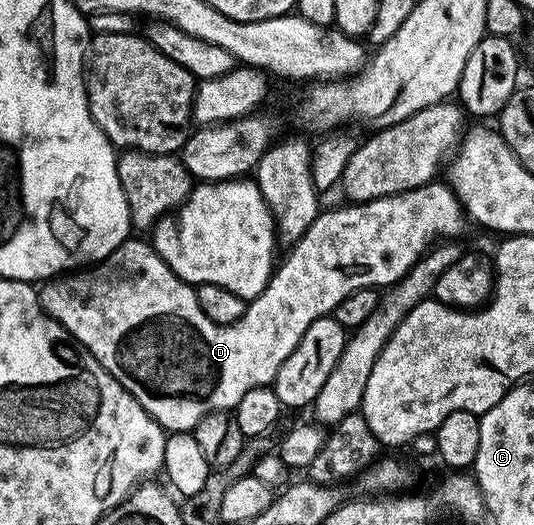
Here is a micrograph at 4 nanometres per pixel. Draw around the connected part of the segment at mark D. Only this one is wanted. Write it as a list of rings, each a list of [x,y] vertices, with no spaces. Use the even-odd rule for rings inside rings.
[[[444,182],[424,184],[420,188],[415,188],[409,192],[400,192],[396,196],[383,196],[377,200],[352,202],[347,206],[349,208],[336,208],[333,212],[321,211],[310,226],[310,230],[306,230],[303,238],[298,243],[291,245],[289,252],[292,253],[281,264],[279,261],[278,267],[273,271],[268,285],[262,290],[262,294],[258,298],[247,301],[242,318],[236,324],[215,324],[210,318],[206,318],[206,314],[202,314],[202,306],[198,306],[195,287],[187,284],[185,280],[177,278],[170,270],[168,263],[157,254],[151,243],[144,241],[143,244],[142,241],[135,240],[135,238],[129,238],[124,243],[119,244],[102,261],[79,270],[51,277],[39,289],[40,304],[48,315],[53,316],[160,423],[161,428],[169,433],[192,432],[198,426],[198,422],[202,422],[202,418],[206,418],[206,414],[235,410],[238,402],[242,402],[242,394],[246,394],[246,390],[271,385],[275,381],[282,362],[286,362],[286,358],[290,358],[290,354],[294,350],[294,346],[298,346],[302,334],[306,334],[306,330],[310,330],[310,326],[318,318],[335,313],[338,302],[342,302],[342,298],[346,298],[346,294],[363,288],[376,288],[381,286],[380,284],[386,284],[385,286],[396,284],[414,267],[417,260],[428,252],[430,245],[436,240],[435,236],[442,236],[438,238],[459,237],[460,227],[463,226],[464,220],[466,221],[466,213],[460,206],[460,199],[452,193],[451,188]]]

